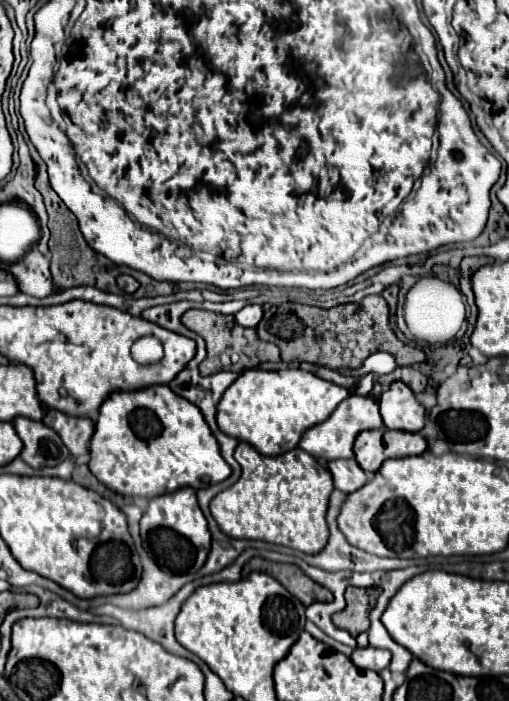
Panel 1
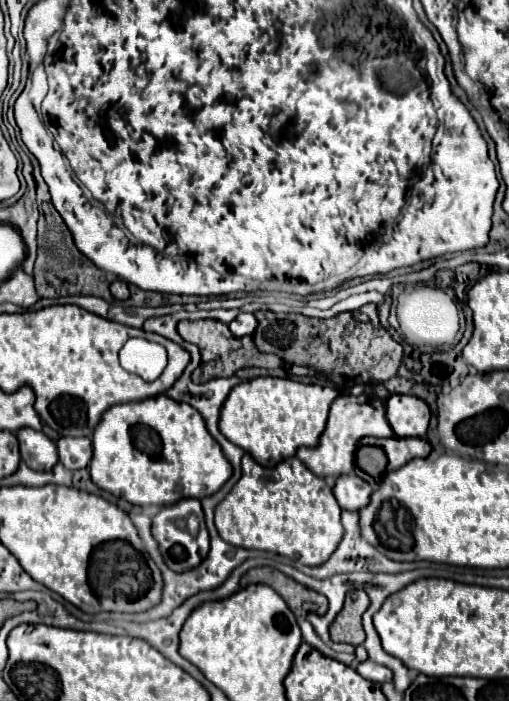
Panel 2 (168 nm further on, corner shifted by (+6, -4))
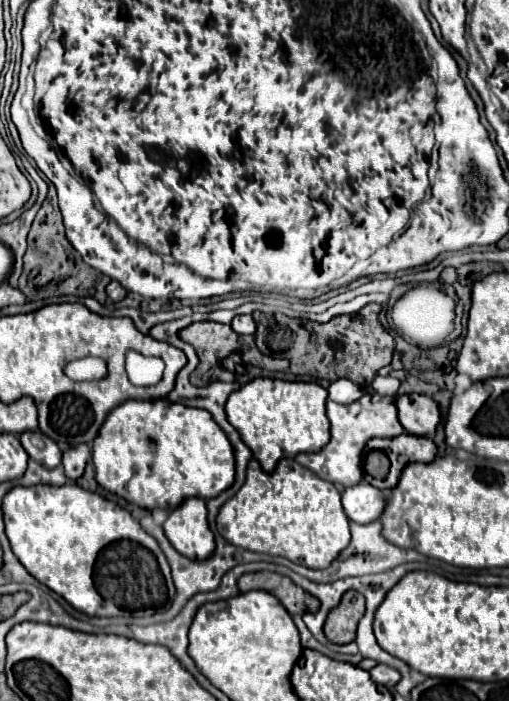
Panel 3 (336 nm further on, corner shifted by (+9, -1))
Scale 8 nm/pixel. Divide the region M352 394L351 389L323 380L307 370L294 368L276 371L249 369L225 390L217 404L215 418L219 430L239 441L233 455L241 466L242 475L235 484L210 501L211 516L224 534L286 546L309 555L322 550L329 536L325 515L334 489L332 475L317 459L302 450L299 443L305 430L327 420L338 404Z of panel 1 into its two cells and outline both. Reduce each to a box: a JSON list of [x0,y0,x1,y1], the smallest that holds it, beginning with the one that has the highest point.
[[217,369,353,456],[209,441,334,555]]

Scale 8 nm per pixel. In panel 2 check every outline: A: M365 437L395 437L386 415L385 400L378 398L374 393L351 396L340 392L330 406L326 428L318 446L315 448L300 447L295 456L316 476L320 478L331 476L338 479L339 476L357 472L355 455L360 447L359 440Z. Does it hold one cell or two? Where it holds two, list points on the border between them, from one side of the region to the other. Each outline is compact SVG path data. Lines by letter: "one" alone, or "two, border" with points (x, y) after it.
A: one

